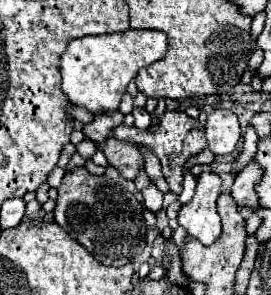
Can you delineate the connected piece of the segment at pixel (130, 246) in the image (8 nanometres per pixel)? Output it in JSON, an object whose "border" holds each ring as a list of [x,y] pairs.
{"border":[[[86,166],[66,170],[58,186],[54,222],[60,224],[104,266],[124,266],[132,262],[146,246],[146,222],[136,186],[122,178],[112,166],[102,176],[94,176]]]}

